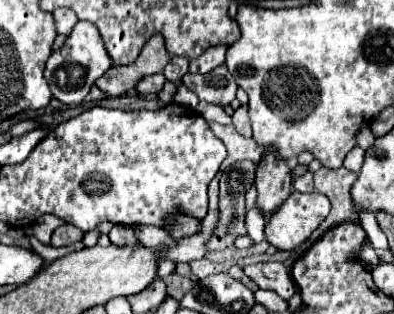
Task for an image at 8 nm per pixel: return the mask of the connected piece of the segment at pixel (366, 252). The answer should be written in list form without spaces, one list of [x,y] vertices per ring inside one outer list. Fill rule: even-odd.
[[[366,242],[366,244],[360,248],[358,260],[360,260],[360,264],[362,264],[366,270],[372,270],[374,266],[378,266],[378,255],[374,252],[374,248],[372,248],[370,242]]]

